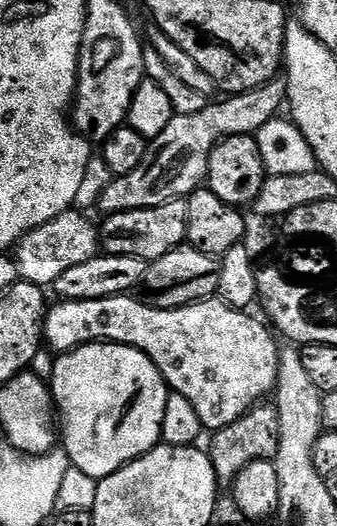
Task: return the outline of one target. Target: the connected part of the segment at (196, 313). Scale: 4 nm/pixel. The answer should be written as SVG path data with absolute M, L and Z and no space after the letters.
M135 296L80 302L59 300L56 303L56 306L54 303L48 309L43 325L46 345L51 345L56 355L67 354L88 342L120 342L123 346L135 346L142 354L149 356L149 360L153 360L168 387L174 393L185 396L189 404L193 404L197 416L201 416L201 424L208 431L214 432L233 424L275 389L281 349L280 343L275 343L276 335L266 325L263 327L257 319L250 318L250 313L235 310L222 300L195 302L192 306L182 306L179 310L158 310L146 306Z

